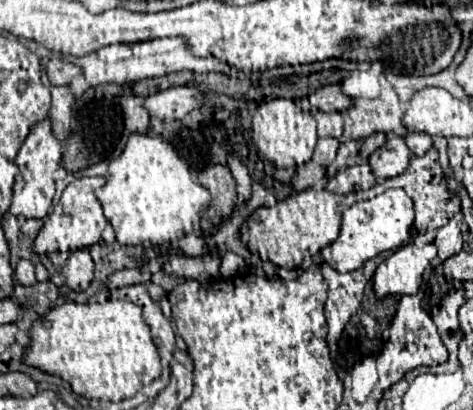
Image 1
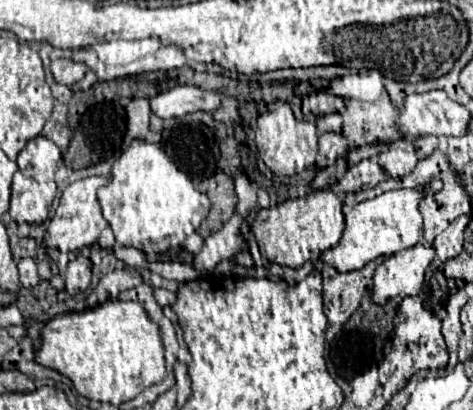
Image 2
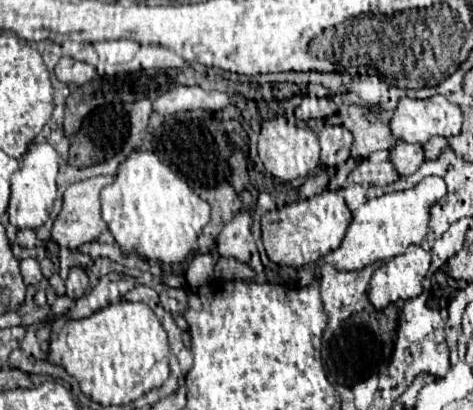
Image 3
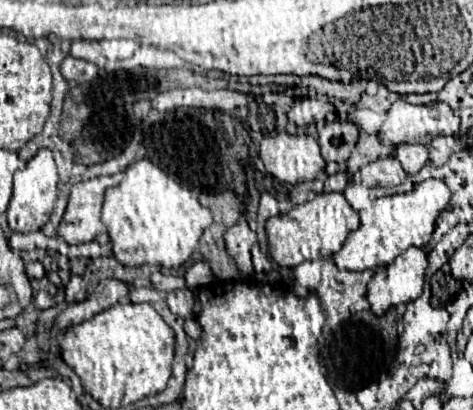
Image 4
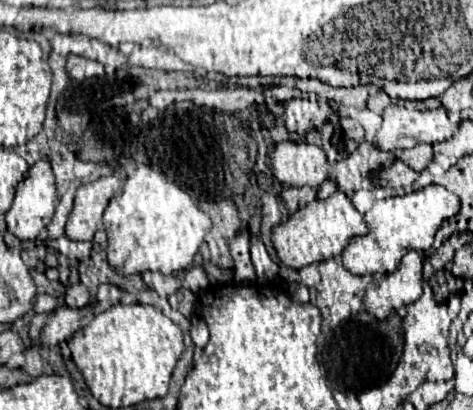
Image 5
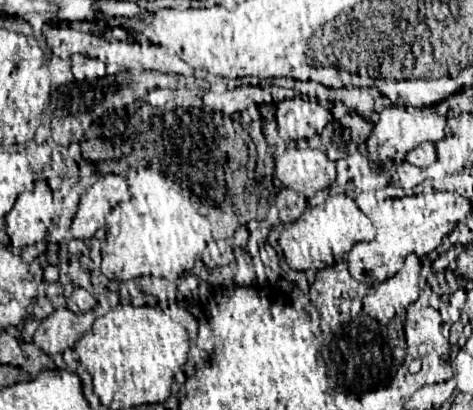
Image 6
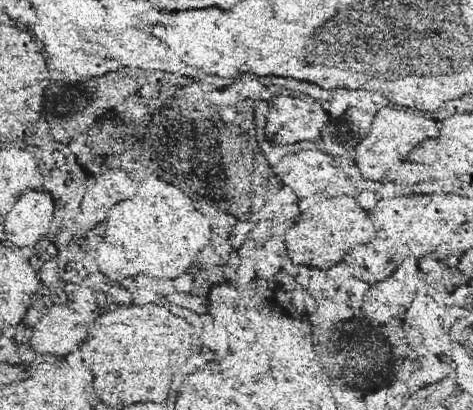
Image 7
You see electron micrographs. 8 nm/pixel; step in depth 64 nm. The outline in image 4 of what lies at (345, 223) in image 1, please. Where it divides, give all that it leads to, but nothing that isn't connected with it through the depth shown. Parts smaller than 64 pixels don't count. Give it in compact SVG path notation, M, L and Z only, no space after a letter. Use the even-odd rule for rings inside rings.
M434 178L424 180L412 192L376 198L370 210L360 210L360 228L350 232L342 250L336 252L332 260L340 270L350 272L384 268L392 264L392 260L396 260L410 246L428 246L436 226L436 216L446 210L452 210L452 194L442 180Z

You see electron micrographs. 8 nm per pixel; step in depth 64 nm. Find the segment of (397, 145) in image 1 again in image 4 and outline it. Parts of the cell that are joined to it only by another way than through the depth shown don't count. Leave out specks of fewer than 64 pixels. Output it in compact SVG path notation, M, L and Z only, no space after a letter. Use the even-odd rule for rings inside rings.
M400 144L396 146L396 158L400 160L400 164L408 174L416 174L428 162L428 146Z

